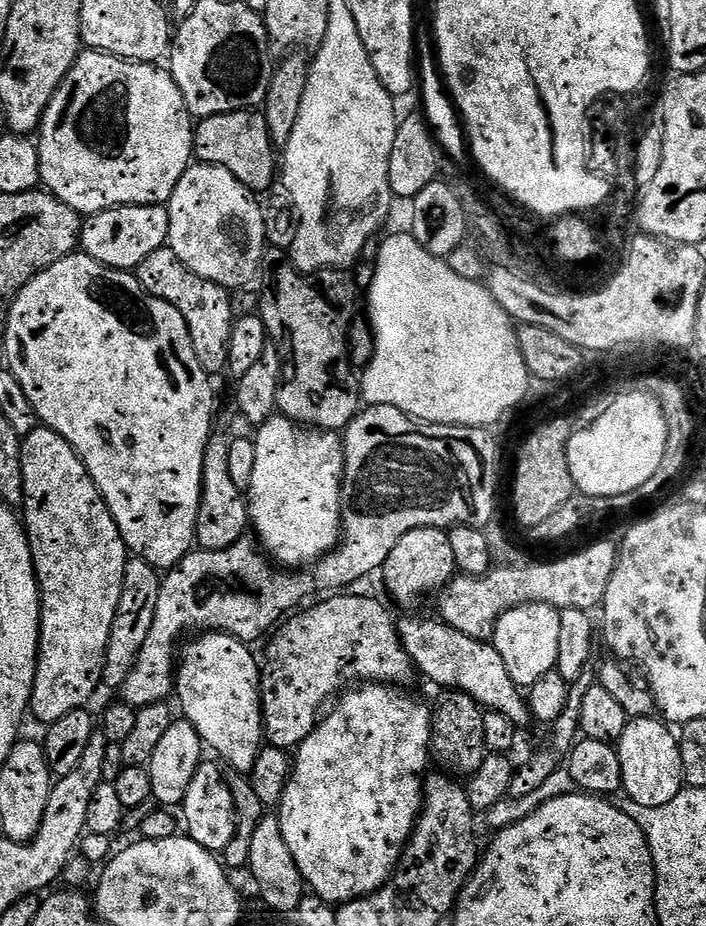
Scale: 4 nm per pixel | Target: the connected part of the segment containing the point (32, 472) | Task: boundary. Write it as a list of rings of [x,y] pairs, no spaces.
[[[43,430],[33,431],[23,437],[19,464],[20,479],[24,483],[24,512],[44,512],[36,524],[36,536],[28,536],[41,599],[40,648],[29,709],[44,726],[51,726],[83,709],[96,686],[99,687],[97,676],[105,663],[111,628],[118,614],[128,551],[113,516],[66,442]]]

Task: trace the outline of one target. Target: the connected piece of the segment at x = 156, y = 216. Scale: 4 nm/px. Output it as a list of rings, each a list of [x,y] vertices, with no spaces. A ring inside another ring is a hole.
[[[159,207],[150,208],[108,208],[104,212],[95,212],[92,216],[85,216],[79,221],[78,231],[74,236],[74,244],[79,255],[87,256],[89,260],[102,268],[113,270],[130,270],[150,250],[161,247],[162,218]]]

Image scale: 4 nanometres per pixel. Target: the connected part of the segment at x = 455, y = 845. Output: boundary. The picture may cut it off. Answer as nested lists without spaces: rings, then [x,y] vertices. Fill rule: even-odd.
[[[448,774],[437,775],[429,775],[423,781],[420,816],[406,845],[406,854],[411,857],[448,856],[448,884],[452,884],[452,892],[460,896],[465,891],[464,883],[477,871],[482,856],[482,848],[476,845],[476,820],[472,817],[474,804],[463,783]]]

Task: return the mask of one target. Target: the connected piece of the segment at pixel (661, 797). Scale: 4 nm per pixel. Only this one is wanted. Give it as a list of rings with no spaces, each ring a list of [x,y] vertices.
[[[629,719],[618,741],[618,751],[622,792],[631,803],[643,808],[666,806],[685,787],[679,741],[663,719]]]

